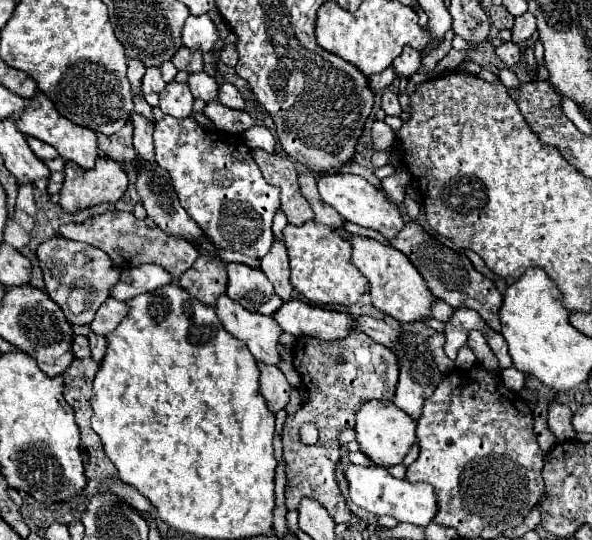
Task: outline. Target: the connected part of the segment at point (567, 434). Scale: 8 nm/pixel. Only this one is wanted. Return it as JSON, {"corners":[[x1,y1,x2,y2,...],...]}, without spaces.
{"corners":[[558,402,550,404,548,426,560,442,574,440,574,436,576,436,576,430,572,426,572,410,566,404,558,404]]}

